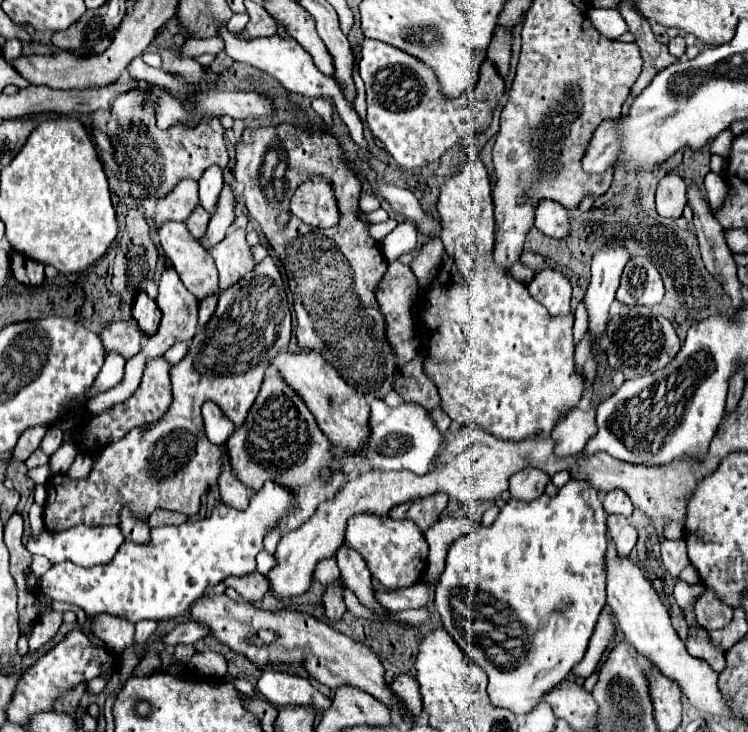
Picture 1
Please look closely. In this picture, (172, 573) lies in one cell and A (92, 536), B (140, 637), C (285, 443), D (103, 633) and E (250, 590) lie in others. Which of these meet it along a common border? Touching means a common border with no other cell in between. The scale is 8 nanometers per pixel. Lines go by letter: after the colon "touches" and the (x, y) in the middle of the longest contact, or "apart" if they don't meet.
A: touches (90, 566)
B: touches (146, 619)
C: touches (285, 486)
D: touches (123, 618)
E: touches (240, 577)

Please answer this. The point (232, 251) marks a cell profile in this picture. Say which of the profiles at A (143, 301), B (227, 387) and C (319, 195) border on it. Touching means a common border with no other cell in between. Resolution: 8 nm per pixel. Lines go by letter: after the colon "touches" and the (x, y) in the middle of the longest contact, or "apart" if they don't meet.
A: apart
B: touches (239, 279)
C: apart

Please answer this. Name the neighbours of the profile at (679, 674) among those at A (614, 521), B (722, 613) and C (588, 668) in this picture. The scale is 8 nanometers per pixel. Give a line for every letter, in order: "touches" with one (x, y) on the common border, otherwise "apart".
A: touches (616, 548)
B: apart
C: touches (612, 614)

